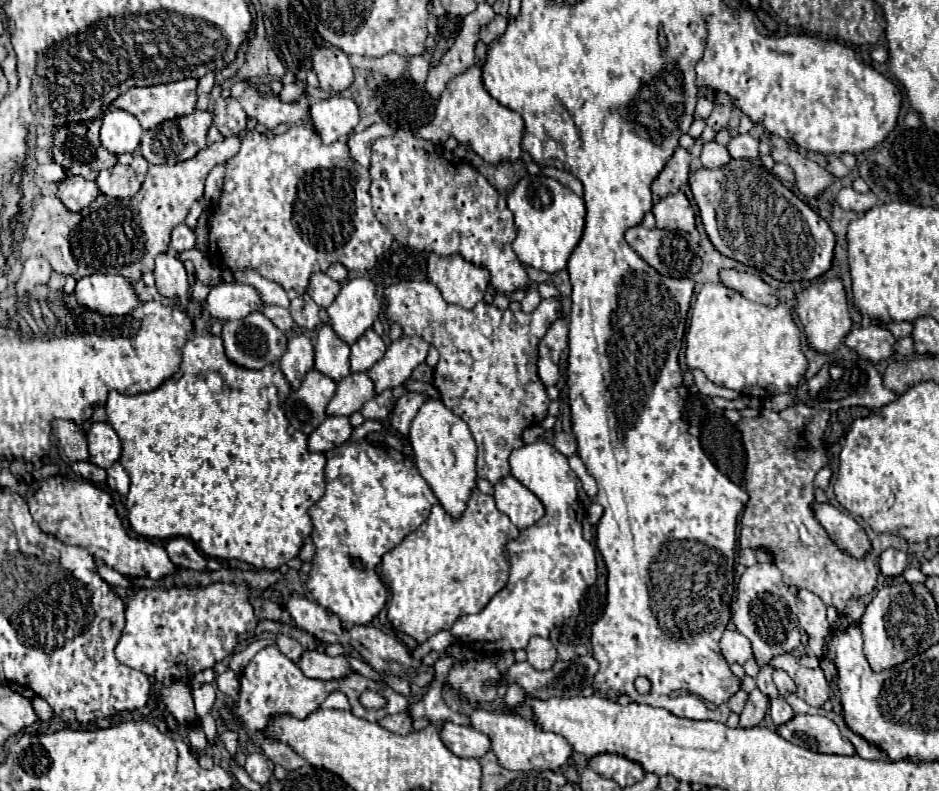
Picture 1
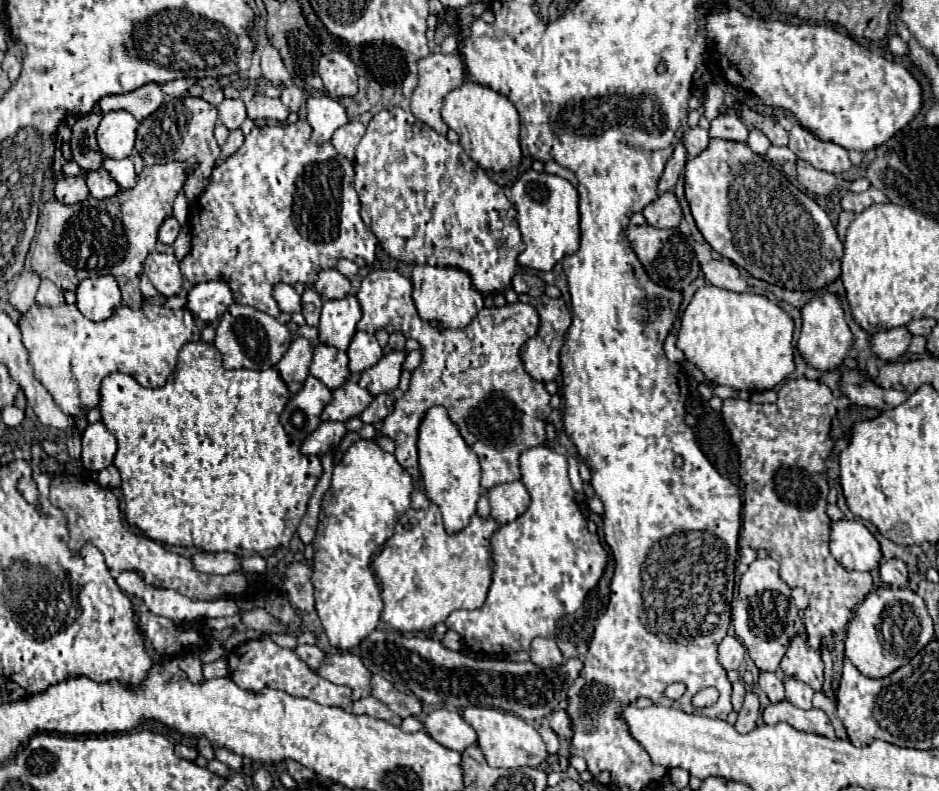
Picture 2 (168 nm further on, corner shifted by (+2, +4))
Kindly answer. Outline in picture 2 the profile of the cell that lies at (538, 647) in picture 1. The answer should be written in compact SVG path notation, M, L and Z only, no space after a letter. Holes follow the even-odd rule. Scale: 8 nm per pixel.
M536 638L530 648L530 660L540 668L550 668L562 664L564 656L552 638Z

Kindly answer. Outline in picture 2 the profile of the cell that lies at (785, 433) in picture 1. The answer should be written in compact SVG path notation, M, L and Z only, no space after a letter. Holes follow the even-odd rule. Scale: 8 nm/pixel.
M798 378L788 380L778 390L778 400L774 404L750 404L748 400L728 398L722 406L724 424L730 430L732 442L738 446L740 454L740 478L746 482L744 486L744 508L742 508L742 530L740 530L740 546L750 546L754 550L768 550L770 558L780 564L782 580L794 588L802 586L810 596L810 604L804 610L804 624L808 633L808 646L819 648L823 638L846 630L846 624L852 618L852 608L866 598L872 590L872 576L868 572L846 572L830 554L830 526L832 520L826 514L828 506L828 478L826 478L826 458L834 446L830 438L830 422L836 414L832 404L834 396L828 386Z

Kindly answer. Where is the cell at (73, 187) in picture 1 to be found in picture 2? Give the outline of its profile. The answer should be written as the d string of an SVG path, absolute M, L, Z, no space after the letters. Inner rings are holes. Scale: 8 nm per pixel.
M64 176L56 182L54 196L62 204L76 204L88 198L88 188L84 180L78 180L76 176Z

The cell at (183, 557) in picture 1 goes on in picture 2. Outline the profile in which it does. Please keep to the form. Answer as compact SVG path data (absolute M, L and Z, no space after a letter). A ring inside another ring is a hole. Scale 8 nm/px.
M196 552L192 556L192 562L204 574L232 574L242 570L240 558L232 552L218 552L218 554Z

